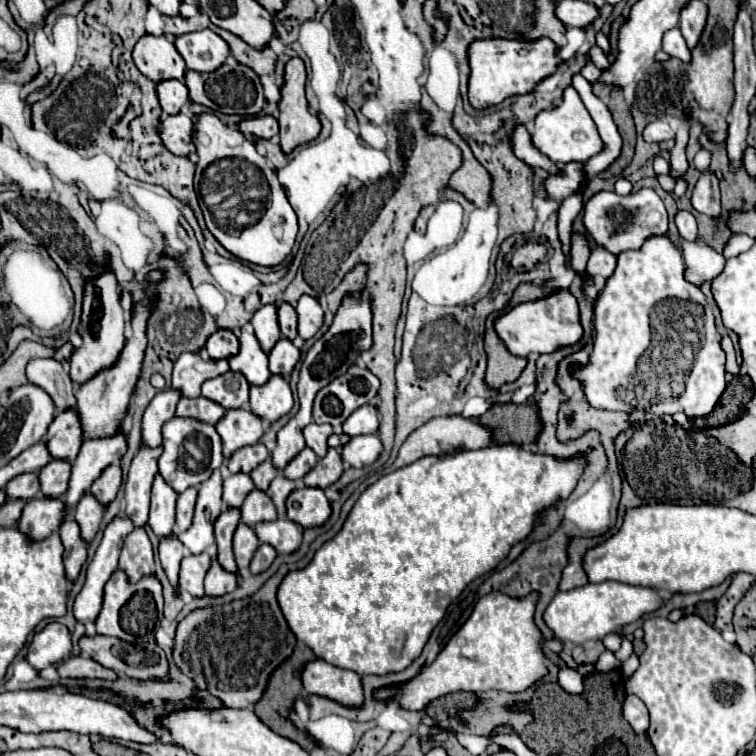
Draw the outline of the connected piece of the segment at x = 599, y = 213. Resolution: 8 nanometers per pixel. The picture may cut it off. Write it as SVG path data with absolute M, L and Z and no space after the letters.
M642 188L628 196L620 196L616 192L600 192L592 196L584 206L584 226L590 240L606 246L606 250L612 254L620 254L624 250L638 250L652 236L666 234L668 214L658 194L650 188Z

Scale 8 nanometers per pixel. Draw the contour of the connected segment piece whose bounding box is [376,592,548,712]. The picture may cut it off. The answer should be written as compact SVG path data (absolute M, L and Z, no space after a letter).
M502 592L482 596L468 622L450 638L446 648L426 670L402 686L376 690L376 698L402 696L400 706L418 712L432 700L450 692L524 692L534 682L548 676L548 666L542 652L544 638L534 622L534 608L538 600L538 592L530 592L524 598L512 598Z

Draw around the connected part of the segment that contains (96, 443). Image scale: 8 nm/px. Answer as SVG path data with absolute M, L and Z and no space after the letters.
M122 434L82 442L78 456L72 462L68 492L64 494L66 506L64 520L72 520L72 508L78 504L78 500L90 492L92 482L102 474L106 466L120 462L124 452L126 452L126 436Z

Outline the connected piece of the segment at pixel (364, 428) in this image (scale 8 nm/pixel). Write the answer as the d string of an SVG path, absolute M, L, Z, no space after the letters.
M366 404L362 408L358 408L342 426L342 430L348 436L360 436L360 434L376 434L380 426L378 420L378 412L372 404Z

